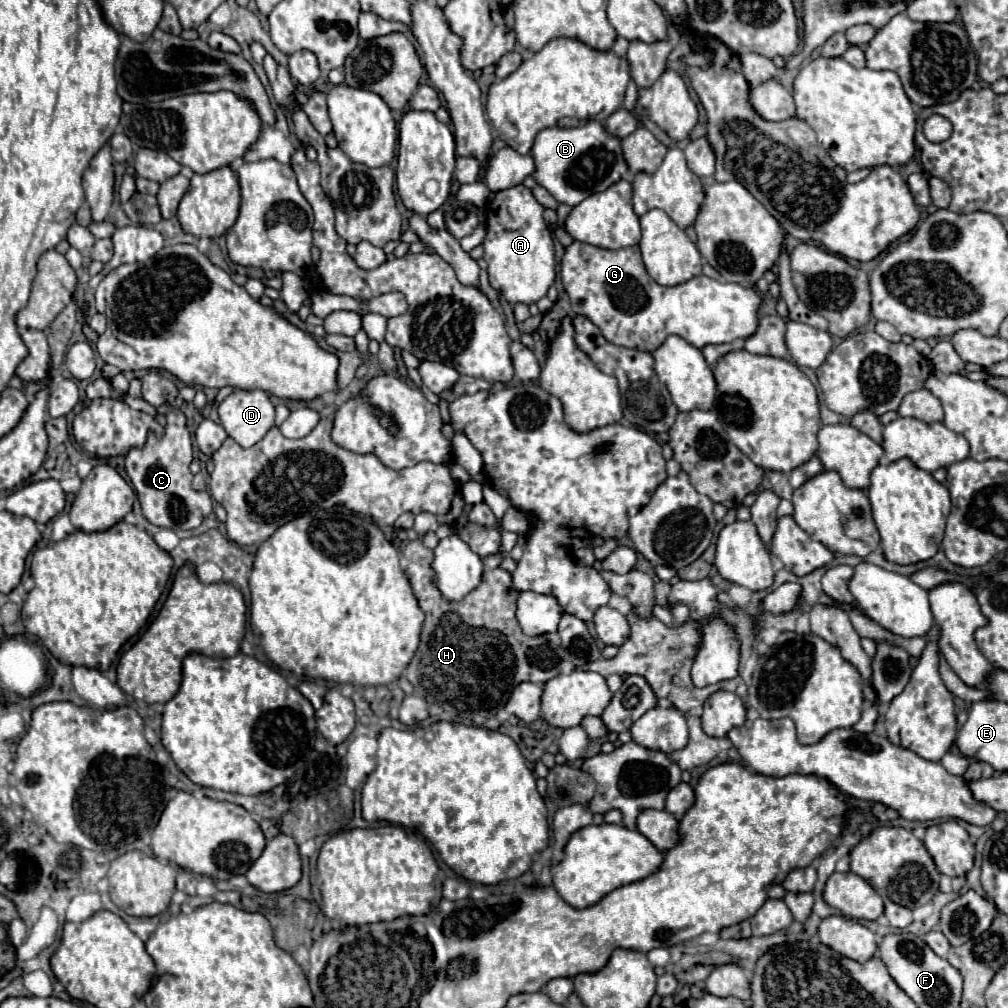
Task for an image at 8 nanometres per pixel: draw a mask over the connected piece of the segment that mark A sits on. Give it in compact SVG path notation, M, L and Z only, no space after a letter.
M514 186L496 194L486 208L484 260L488 264L490 286L498 290L510 304L536 304L546 296L556 278L552 232L542 218L544 206L536 202L530 188Z

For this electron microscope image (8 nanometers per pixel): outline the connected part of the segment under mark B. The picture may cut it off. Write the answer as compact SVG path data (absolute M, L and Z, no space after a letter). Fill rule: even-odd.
M588 120L578 128L546 128L542 130L530 150L534 158L534 174L538 186L546 188L556 202L576 206L586 196L606 190L610 184L618 182L626 172L626 160L622 156L622 146L616 136L610 136L604 126L596 120Z

